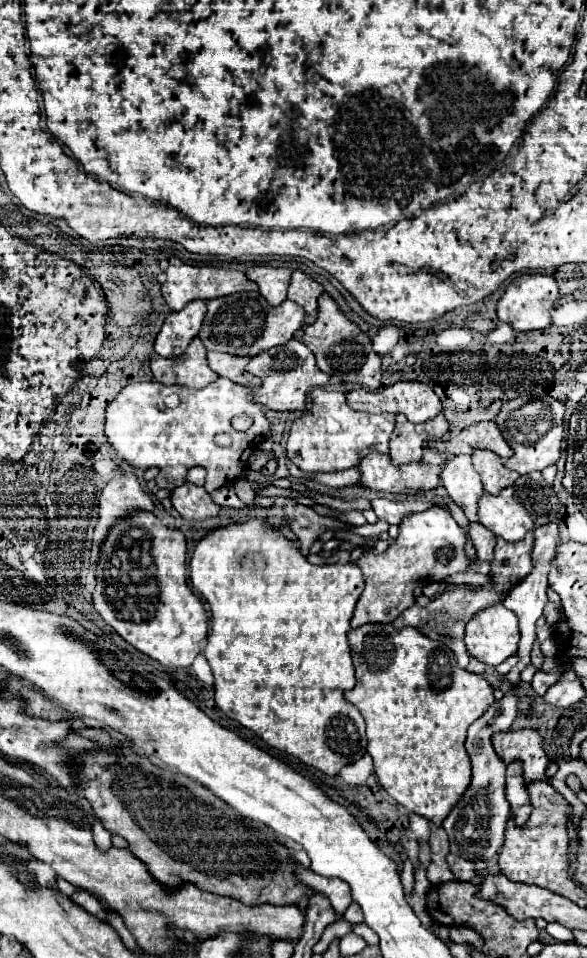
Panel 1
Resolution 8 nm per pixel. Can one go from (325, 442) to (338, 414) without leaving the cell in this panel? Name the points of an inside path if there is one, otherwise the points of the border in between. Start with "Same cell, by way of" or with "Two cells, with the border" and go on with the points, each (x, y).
Same cell, by way of (352, 434)

